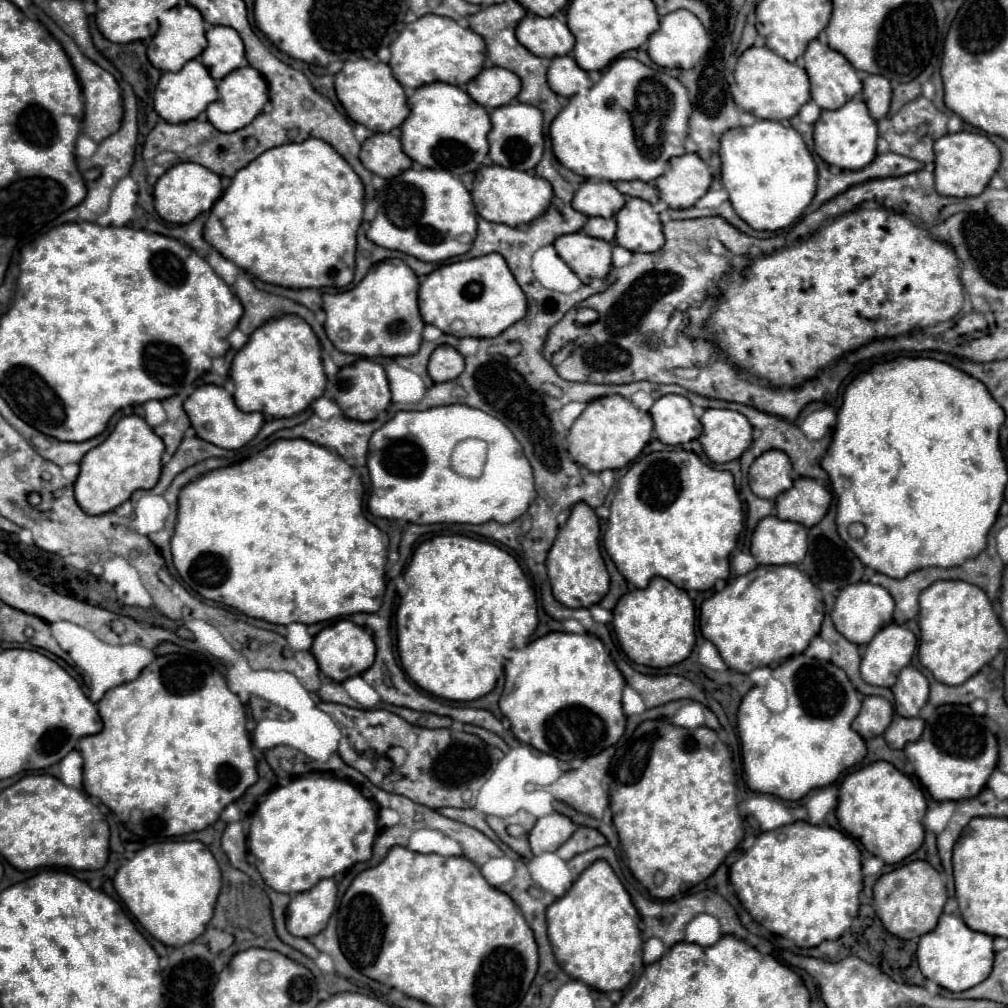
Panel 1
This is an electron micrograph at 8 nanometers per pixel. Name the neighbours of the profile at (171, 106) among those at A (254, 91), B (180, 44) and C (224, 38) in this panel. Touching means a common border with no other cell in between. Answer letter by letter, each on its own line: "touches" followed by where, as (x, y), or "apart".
A: touches (215, 99)
B: touches (181, 67)
C: touches (207, 69)

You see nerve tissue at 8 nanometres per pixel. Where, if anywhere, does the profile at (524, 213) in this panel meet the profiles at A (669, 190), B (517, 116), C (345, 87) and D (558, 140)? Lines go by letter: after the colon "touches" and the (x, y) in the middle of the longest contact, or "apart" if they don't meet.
A: apart
B: touches (511, 167)
C: apart
D: apart

